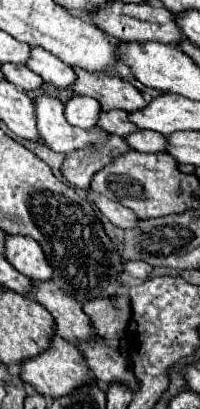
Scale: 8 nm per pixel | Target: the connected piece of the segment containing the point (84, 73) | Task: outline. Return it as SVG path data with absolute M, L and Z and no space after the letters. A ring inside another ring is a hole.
M79 66L73 70L77 74L77 80L73 82L71 90L79 96L95 98L101 104L101 110L119 108L125 112L135 112L147 104L135 86L117 76L91 74L89 70L83 70Z

